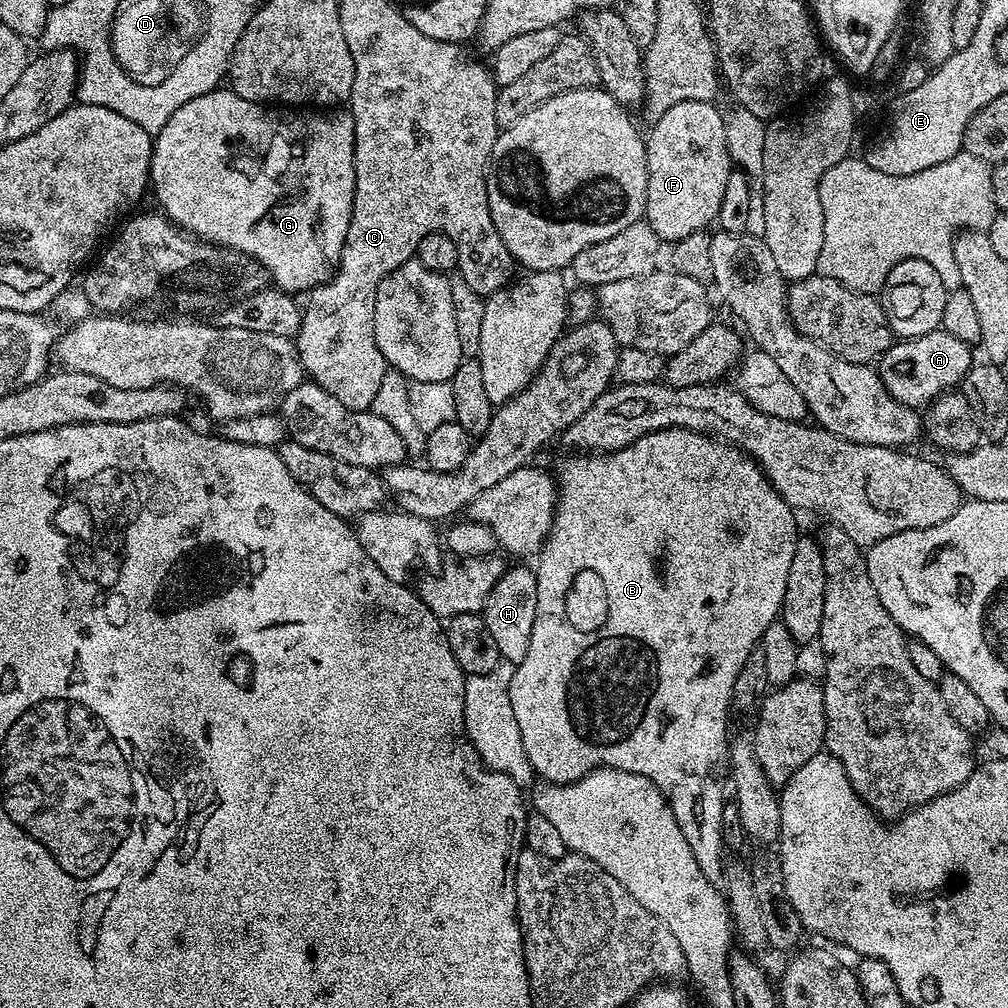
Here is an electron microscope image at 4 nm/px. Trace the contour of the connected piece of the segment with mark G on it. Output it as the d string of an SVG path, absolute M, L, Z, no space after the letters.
M221 86L210 94L202 94L198 98L190 98L186 106L174 110L170 114L170 122L155 133L152 141L152 165L150 166L150 192L156 195L159 211L167 216L172 223L205 240L208 244L219 244L232 252L240 253L249 261L257 260L268 271L273 285L280 291L289 294L307 294L314 288L331 280L340 266L340 255L346 242L346 230L350 230L350 218L354 206L354 118L348 110L308 110L303 116L300 110L277 110L272 106L255 104L253 100L242 98L231 87Z

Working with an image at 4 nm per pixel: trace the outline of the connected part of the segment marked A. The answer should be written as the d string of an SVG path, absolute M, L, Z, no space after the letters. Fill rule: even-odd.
M943 327L921 336L900 338L878 361L880 381L895 400L907 408L920 410L944 393L953 391L963 381L974 363L972 351L965 340L954 338L954 334L945 332Z

